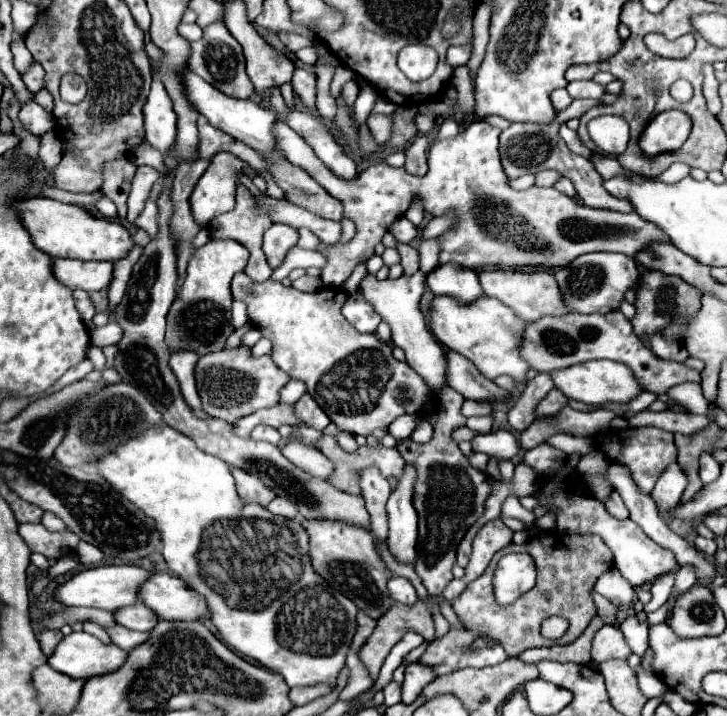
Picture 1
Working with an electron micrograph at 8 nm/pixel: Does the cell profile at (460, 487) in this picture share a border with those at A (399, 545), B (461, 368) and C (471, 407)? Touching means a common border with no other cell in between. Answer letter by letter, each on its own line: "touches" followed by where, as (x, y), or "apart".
A: touches (415, 511)
B: touches (456, 390)
C: touches (460, 410)

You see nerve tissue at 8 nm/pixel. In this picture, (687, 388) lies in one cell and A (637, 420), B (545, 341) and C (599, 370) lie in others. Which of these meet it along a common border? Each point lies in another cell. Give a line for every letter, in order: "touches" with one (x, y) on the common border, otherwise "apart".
A: touches (697, 413)
B: touches (683, 382)
C: apart

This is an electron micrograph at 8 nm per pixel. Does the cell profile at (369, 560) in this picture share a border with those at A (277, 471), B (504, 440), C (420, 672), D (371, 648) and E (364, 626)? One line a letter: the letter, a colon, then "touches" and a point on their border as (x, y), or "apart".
A: touches (337, 520)
B: apart
C: apart
D: touches (386, 612)
E: touches (367, 615)

